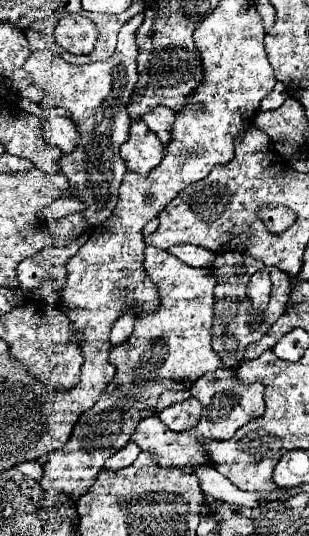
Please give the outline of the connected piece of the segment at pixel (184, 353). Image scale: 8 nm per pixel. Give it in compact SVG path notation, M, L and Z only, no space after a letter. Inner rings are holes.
M153 245L145 247L143 267L145 267L145 275L149 277L149 281L155 281L161 303L157 305L157 309L153 313L139 313L139 317L135 319L133 335L127 341L123 341L121 345L111 347L109 361L111 361L111 365L115 365L117 373L115 373L113 381L107 383L99 401L79 417L67 445L63 449L55 451L51 455L51 459L44 464L43 479L41 479L40 485L43 489L47 489L47 493L61 493L61 495L73 495L73 497L81 497L83 493L87 493L91 489L97 473L103 469L105 459L109 459L113 453L117 453L121 447L125 447L129 443L129 439L141 419L151 417L155 413L157 399L163 391L191 389L191 385L199 377L203 377L209 371L215 371L221 363L217 353L213 351L213 333L211 333L213 323L219 319L215 315L217 299L215 299L213 291L221 283L213 275L213 269L211 267L201 267L201 269L189 267L183 261L179 261L177 257L173 257L169 251L157 249Z

